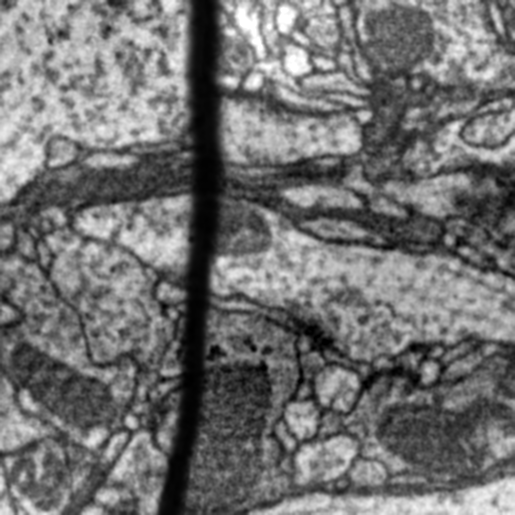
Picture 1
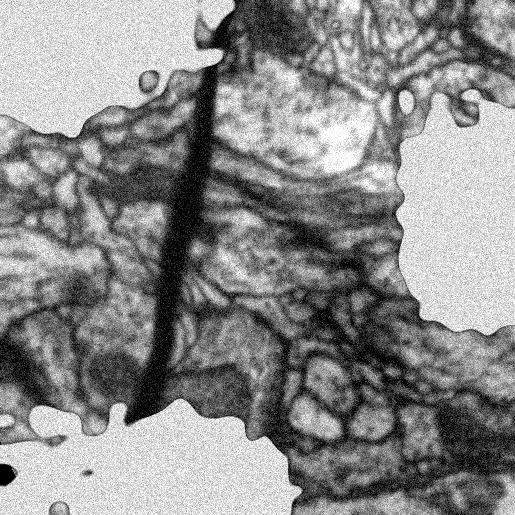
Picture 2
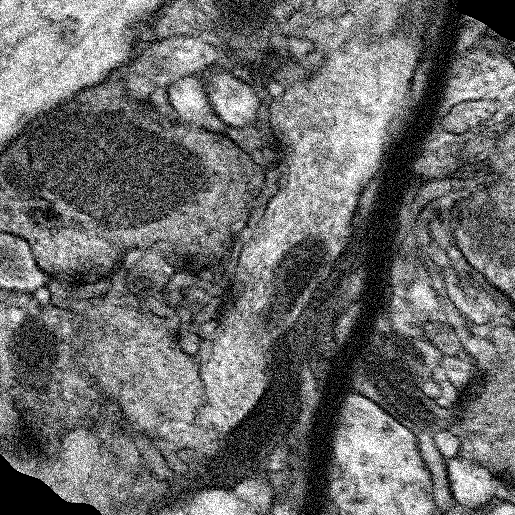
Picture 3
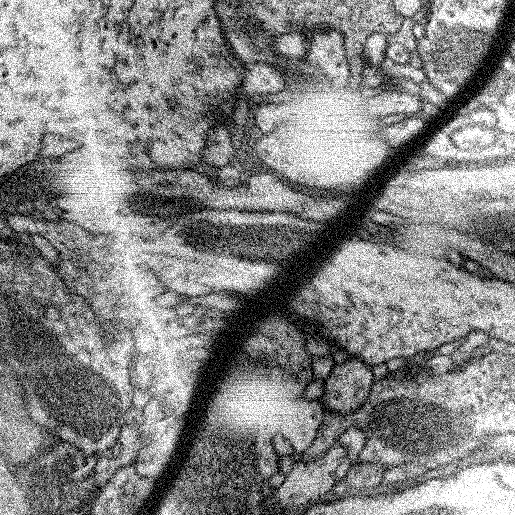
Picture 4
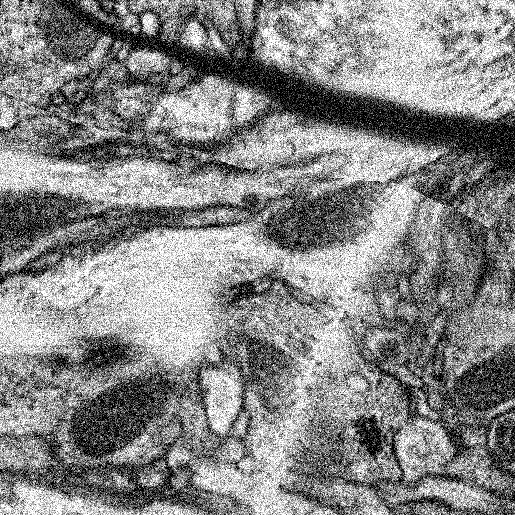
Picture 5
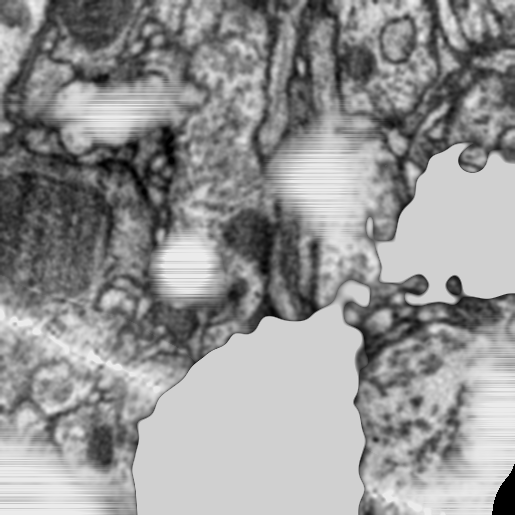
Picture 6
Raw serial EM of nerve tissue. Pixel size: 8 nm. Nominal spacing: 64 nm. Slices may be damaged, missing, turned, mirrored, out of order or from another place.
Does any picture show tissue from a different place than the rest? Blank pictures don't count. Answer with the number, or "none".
none

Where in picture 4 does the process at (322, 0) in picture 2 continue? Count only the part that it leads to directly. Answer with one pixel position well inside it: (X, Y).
(326, 54)

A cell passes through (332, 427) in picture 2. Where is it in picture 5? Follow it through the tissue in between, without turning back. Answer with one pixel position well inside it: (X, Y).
(223, 391)

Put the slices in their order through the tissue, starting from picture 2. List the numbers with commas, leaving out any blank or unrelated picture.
2, 6, 3, 1, 4, 5

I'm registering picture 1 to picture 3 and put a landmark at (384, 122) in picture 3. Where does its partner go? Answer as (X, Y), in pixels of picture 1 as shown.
(413, 264)

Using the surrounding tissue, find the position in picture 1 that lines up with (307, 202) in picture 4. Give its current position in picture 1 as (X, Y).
(231, 181)

